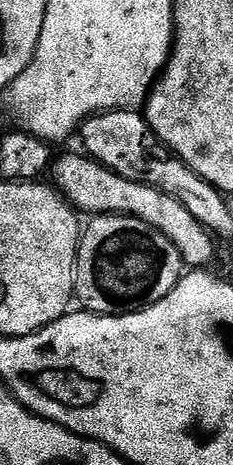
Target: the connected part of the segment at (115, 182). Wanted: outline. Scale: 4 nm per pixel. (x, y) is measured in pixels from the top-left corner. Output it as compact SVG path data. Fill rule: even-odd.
M59 154L52 164L53 186L59 195L86 217L95 215L130 215L148 224L152 229L164 233L168 241L176 245L182 254L182 262L190 269L206 269L214 259L215 236L207 231L188 209L176 197L168 193L160 193L160 189L152 189L152 185L144 185L136 181L128 181L128 177L120 177L112 173L104 165L85 154ZM86 214L86 215L85 215Z

